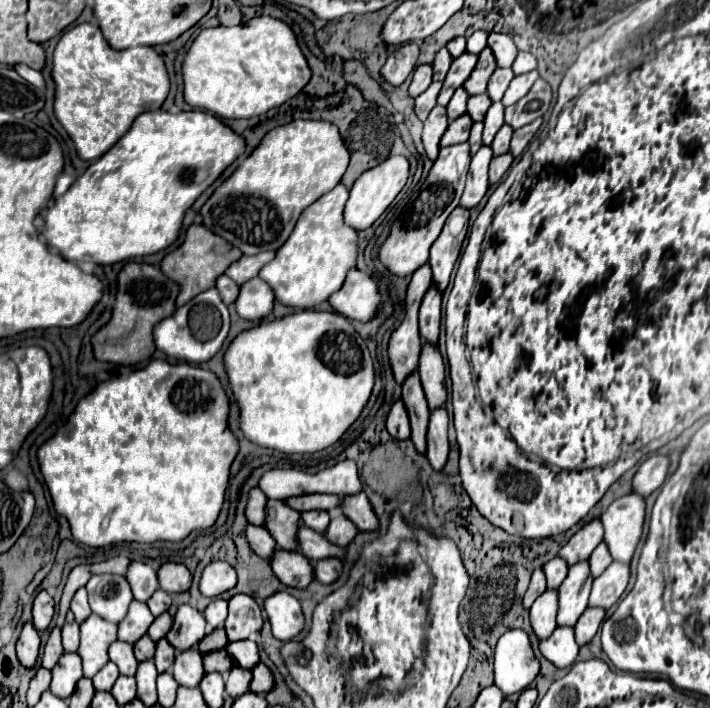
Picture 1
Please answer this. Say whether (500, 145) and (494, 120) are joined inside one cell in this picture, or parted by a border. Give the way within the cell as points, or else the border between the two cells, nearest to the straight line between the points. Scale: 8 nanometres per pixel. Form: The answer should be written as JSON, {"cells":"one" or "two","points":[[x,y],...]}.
{"cells":"two","points":[[490,146],[492,144],[492,141],[494,140],[494,137],[496,136],[496,133],[500,130],[500,127],[502,127],[502,125],[505,124]]}

